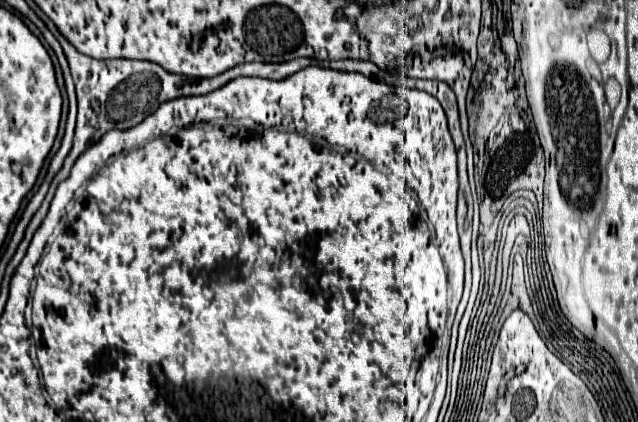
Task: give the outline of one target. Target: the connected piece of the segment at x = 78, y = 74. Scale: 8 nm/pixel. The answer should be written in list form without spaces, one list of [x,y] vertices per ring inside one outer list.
[[[55,28],[53,30],[55,38],[59,40],[59,44],[63,46],[63,52],[67,56],[73,80],[75,80],[75,88],[77,88],[77,102],[79,102],[79,112],[77,112],[77,126],[75,126],[75,138],[73,138],[73,148],[67,154],[63,168],[57,172],[57,176],[53,178],[49,192],[55,194],[55,188],[61,180],[65,180],[69,176],[71,166],[75,164],[75,160],[79,158],[79,154],[95,144],[103,132],[109,132],[113,128],[125,130],[135,126],[137,122],[141,122],[147,114],[153,114],[161,102],[167,100],[175,100],[181,96],[199,96],[199,94],[207,94],[213,92],[215,88],[221,88],[223,84],[239,78],[239,76],[261,76],[261,78],[271,78],[271,80],[279,80],[279,78],[287,78],[311,64],[315,66],[327,66],[333,70],[347,70],[347,72],[361,72],[369,78],[375,80],[383,80],[387,76],[385,70],[377,68],[373,62],[365,62],[365,60],[333,60],[333,62],[319,62],[319,60],[309,60],[309,58],[295,58],[289,62],[279,62],[279,64],[269,64],[269,62],[247,62],[247,64],[239,64],[219,76],[213,78],[187,78],[181,74],[171,74],[167,70],[163,70],[159,64],[155,62],[147,62],[147,60],[95,60],[91,56],[81,54],[73,44],[67,42],[67,38]]]

